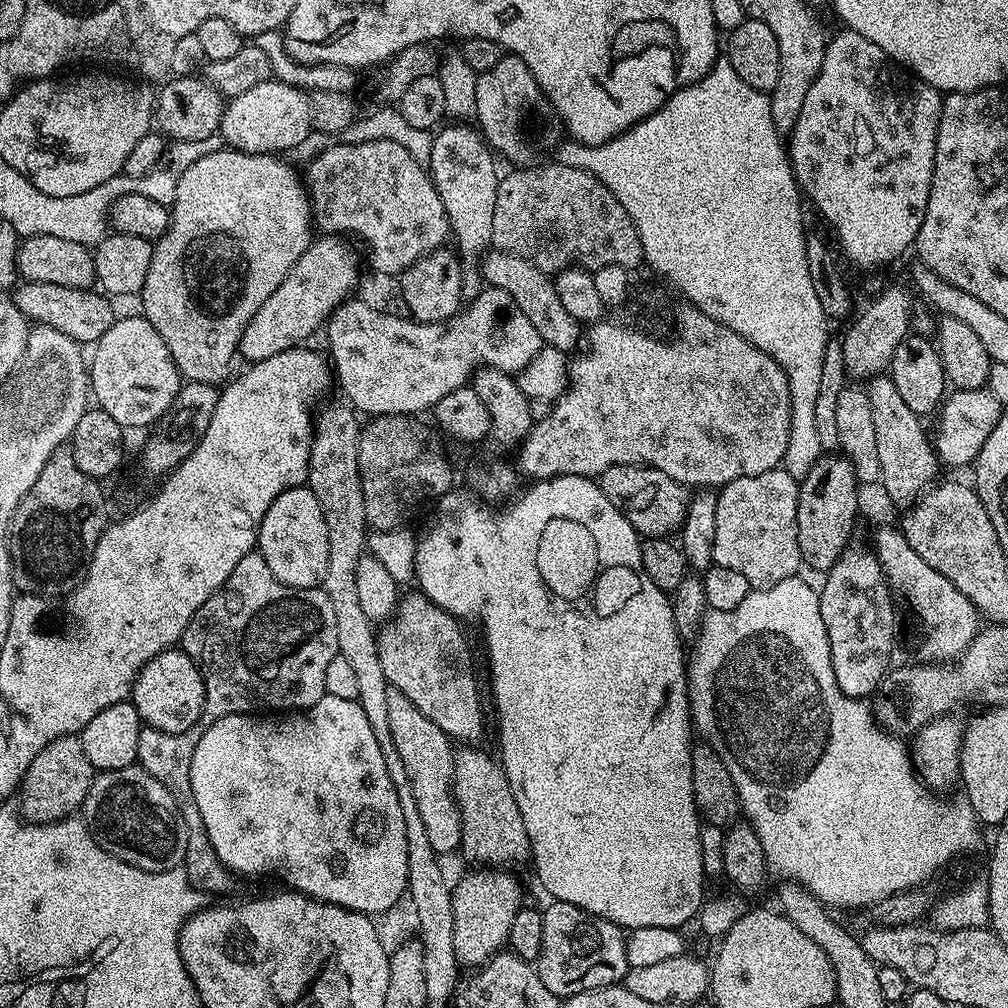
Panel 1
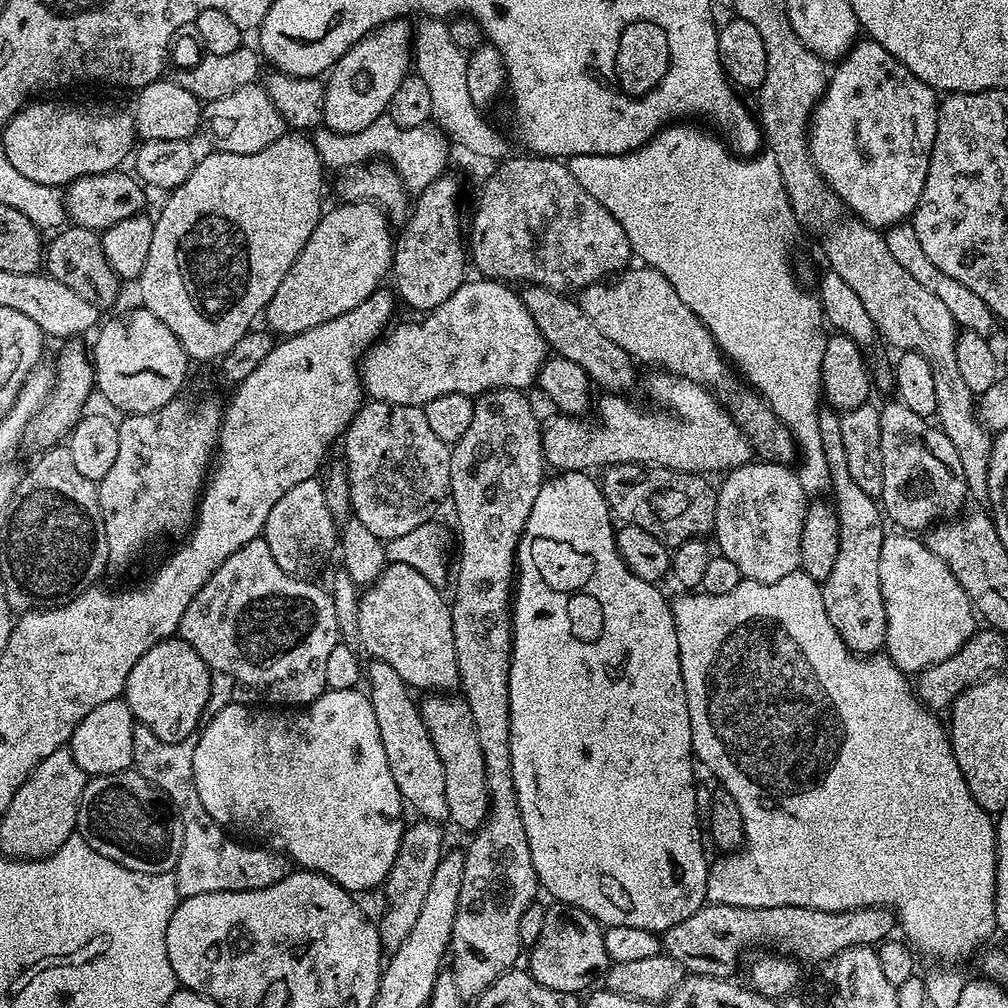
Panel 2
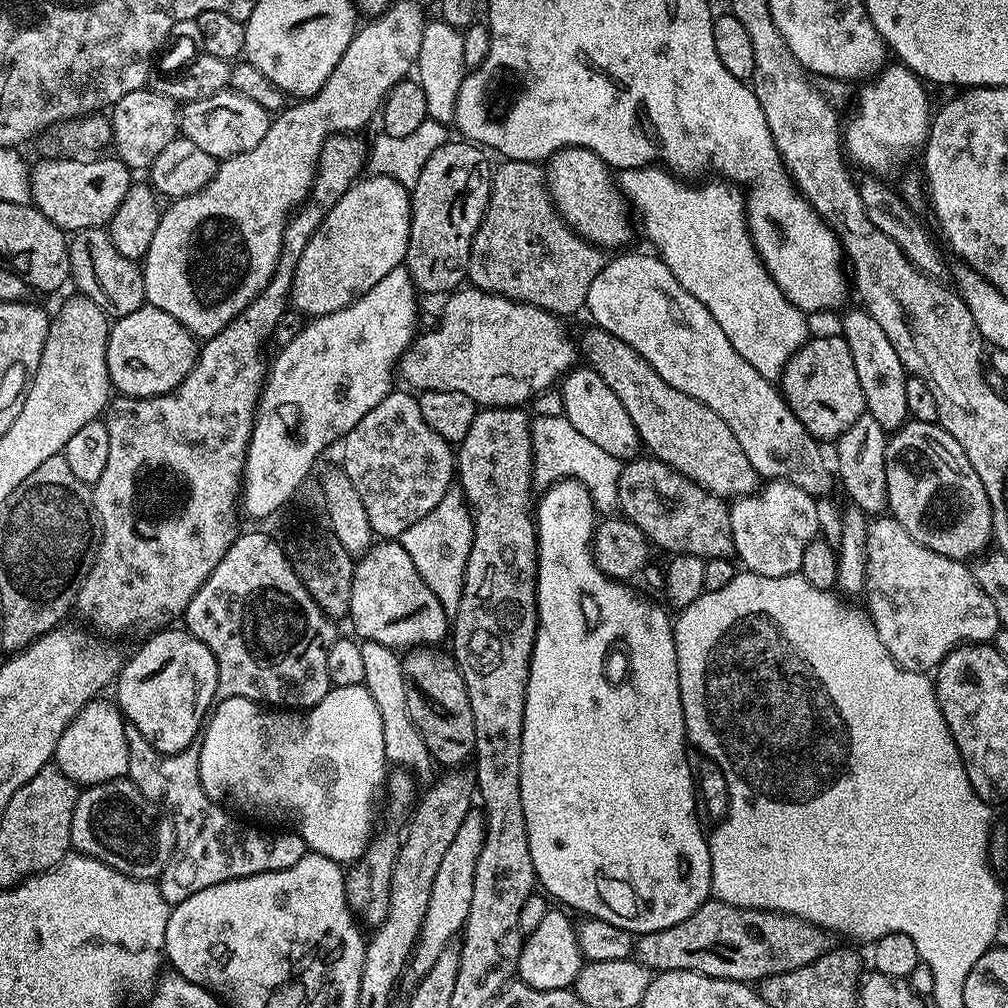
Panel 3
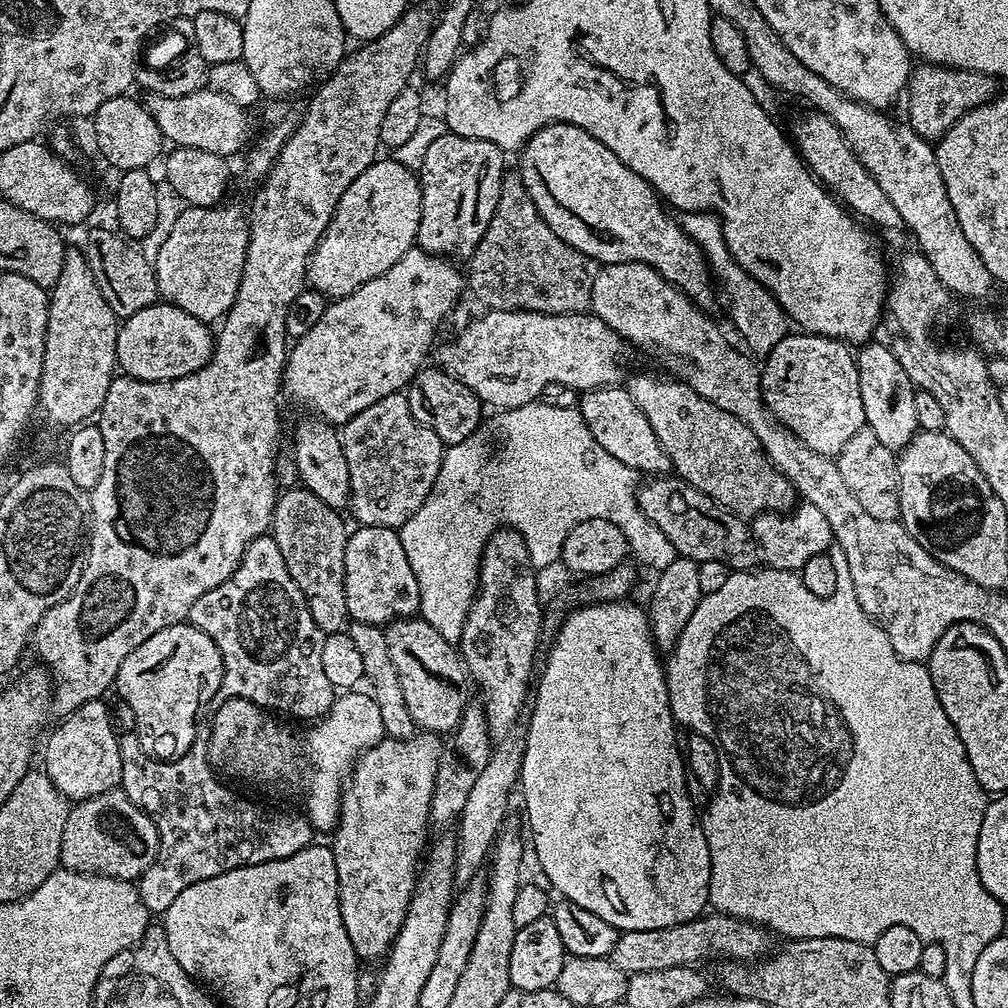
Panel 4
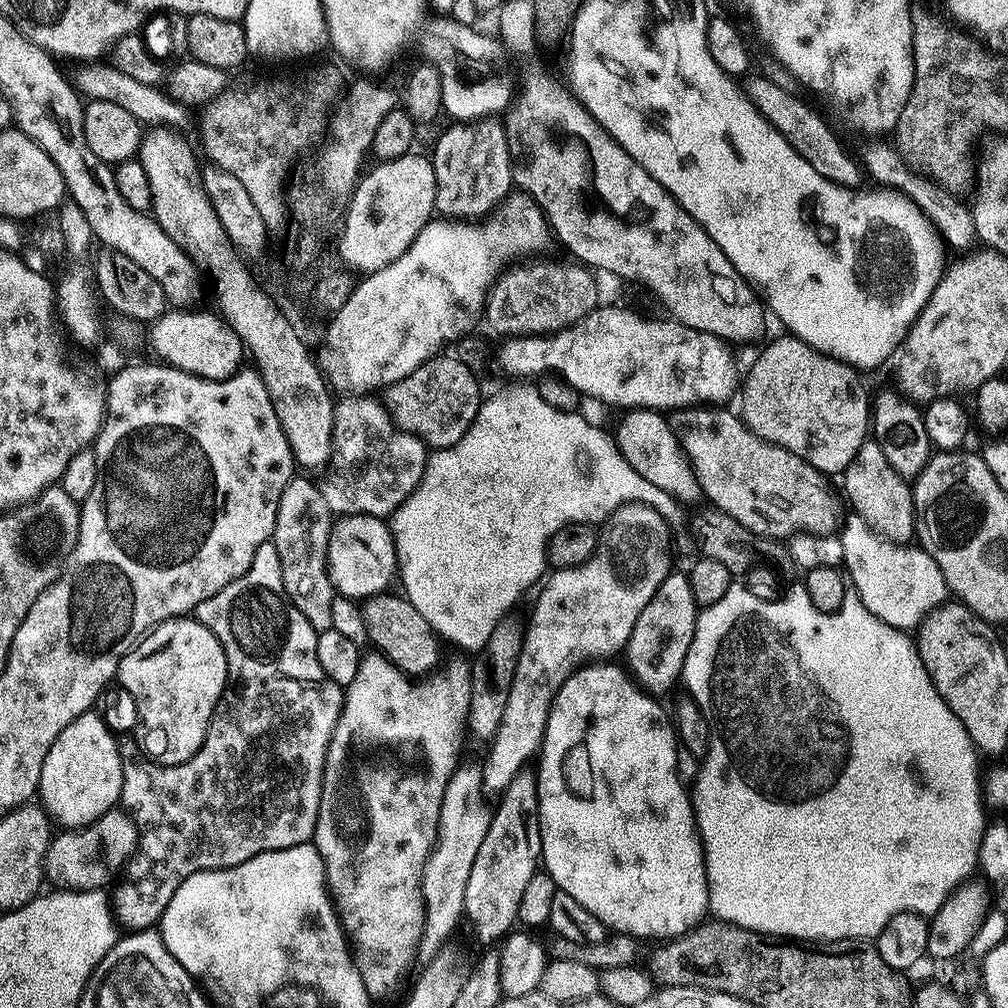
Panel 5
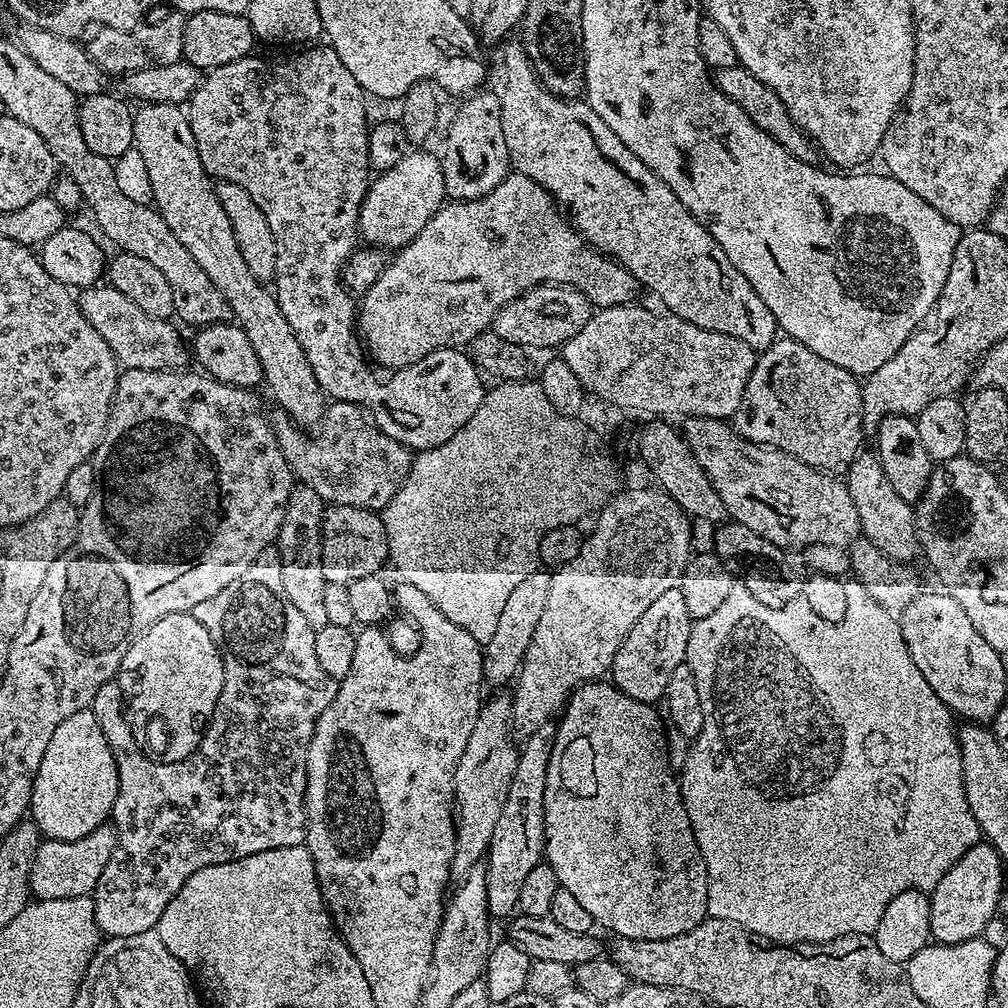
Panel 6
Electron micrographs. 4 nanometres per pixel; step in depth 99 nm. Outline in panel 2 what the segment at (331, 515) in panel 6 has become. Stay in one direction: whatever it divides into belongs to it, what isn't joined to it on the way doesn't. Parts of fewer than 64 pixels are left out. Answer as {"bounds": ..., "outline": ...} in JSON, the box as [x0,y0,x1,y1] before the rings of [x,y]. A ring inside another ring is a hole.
{"bounds":[356,562,460,694],"outline":[[[392,562],[385,563],[382,574],[372,584],[367,585],[363,589],[360,597],[360,605],[358,606],[358,630],[356,636],[360,644],[369,653],[367,654],[373,660],[381,660],[382,662],[390,662],[390,667],[393,668],[397,674],[402,678],[402,682],[408,684],[409,689],[417,690],[416,688],[428,688],[424,690],[431,690],[436,694],[444,694],[449,690],[455,689],[460,683],[460,675],[458,674],[458,662],[454,654],[454,630],[452,629],[452,609],[449,601],[444,600],[444,596],[440,593],[441,589],[437,585],[432,584],[426,577],[421,574],[419,568],[415,563],[408,562],[408,564],[392,564]]]}

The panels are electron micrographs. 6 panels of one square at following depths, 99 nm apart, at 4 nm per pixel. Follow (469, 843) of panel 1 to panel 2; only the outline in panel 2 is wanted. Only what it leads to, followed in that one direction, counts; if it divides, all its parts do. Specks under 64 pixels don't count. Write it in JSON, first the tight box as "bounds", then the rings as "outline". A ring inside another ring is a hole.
{"bounds":[419,694,488,834],"outline":[[[428,694],[425,696],[428,697],[419,701],[420,713],[422,722],[426,722],[430,742],[434,742],[434,750],[438,750],[438,758],[442,758],[442,770],[446,774],[448,820],[456,823],[460,828],[465,828],[468,834],[475,833],[488,817],[488,791],[486,790],[486,766],[482,762],[482,746],[478,746],[478,734],[474,730],[474,718],[470,714],[470,706],[460,694]]]}

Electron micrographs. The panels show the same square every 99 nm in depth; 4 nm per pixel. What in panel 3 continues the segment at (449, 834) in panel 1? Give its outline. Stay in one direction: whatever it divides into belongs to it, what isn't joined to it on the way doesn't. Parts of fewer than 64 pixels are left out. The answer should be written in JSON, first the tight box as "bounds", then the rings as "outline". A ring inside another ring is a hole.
{"bounds":[360,641,434,782],"outline":[[[363,641],[360,644],[364,659],[366,678],[364,688],[370,690],[370,698],[378,705],[378,714],[382,714],[382,742],[384,743],[384,758],[389,765],[400,770],[407,770],[413,777],[424,782],[431,781],[434,773],[434,761],[428,752],[426,742],[414,726],[414,718],[410,718],[410,706],[406,698],[408,680],[404,676],[404,662],[397,649],[382,646],[382,642]]]}

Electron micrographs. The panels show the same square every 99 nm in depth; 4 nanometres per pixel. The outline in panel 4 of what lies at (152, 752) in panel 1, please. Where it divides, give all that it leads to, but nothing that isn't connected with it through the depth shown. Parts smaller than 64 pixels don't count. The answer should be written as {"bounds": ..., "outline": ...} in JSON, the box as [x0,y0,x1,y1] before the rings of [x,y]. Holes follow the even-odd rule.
{"bounds":[119,730,314,914],"outline":[[[128,730],[120,736],[120,761],[122,762],[122,770],[120,771],[119,787],[130,798],[130,802],[134,802],[134,806],[138,806],[144,811],[148,817],[154,822],[154,826],[160,835],[160,855],[158,862],[152,864],[145,872],[140,875],[138,887],[140,890],[140,901],[148,907],[149,913],[163,914],[167,912],[168,907],[174,902],[174,898],[178,898],[178,894],[182,894],[182,890],[186,890],[186,886],[194,886],[198,882],[202,882],[206,878],[214,878],[218,874],[226,874],[235,868],[245,868],[248,864],[261,864],[262,862],[270,862],[271,860],[281,860],[290,854],[294,854],[298,850],[309,847],[313,843],[314,829],[312,823],[308,820],[307,815],[296,812],[275,812],[272,808],[263,808],[260,804],[255,804],[252,800],[247,800],[244,796],[239,796],[236,792],[231,792],[218,775],[217,769],[208,758],[208,749],[203,743],[197,742],[192,745],[192,750],[187,752],[182,758],[177,760],[155,760],[154,757],[148,756],[142,750],[140,745],[140,737],[135,731]]]}

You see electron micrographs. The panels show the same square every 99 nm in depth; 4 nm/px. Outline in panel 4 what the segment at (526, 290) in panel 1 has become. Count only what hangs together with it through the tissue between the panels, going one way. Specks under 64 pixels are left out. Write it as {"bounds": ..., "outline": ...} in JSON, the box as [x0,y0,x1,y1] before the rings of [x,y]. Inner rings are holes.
{"bounds":[626,372,797,518],"outline":[[[640,372],[626,380],[630,398],[646,414],[646,422],[670,458],[675,475],[741,518],[765,512],[786,512],[797,503],[796,487],[777,470],[758,442],[754,430],[734,414],[706,402],[687,382],[674,384]]]}

